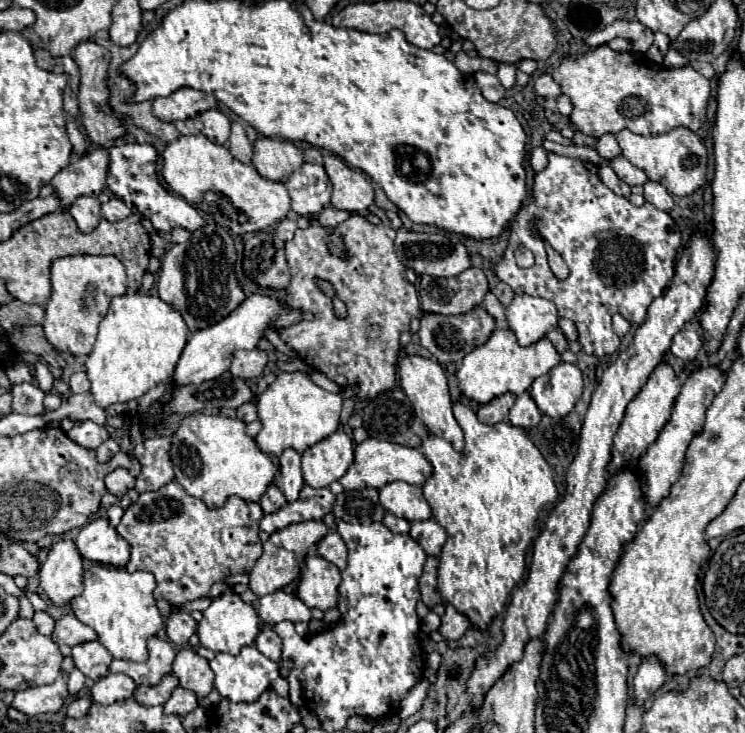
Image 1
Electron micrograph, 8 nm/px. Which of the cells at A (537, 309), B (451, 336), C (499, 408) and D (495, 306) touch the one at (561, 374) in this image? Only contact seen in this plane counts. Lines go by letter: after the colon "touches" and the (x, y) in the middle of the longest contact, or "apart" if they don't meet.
A: apart
B: apart
C: apart
D: apart

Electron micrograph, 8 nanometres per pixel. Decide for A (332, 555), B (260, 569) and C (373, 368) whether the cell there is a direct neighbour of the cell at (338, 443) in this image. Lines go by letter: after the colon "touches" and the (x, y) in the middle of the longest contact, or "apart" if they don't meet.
A: apart
B: apart
C: apart

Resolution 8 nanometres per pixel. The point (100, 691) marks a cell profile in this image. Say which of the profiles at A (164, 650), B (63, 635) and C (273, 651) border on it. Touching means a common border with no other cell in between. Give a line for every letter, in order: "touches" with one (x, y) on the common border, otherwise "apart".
A: touches (126, 675)
B: apart
C: apart

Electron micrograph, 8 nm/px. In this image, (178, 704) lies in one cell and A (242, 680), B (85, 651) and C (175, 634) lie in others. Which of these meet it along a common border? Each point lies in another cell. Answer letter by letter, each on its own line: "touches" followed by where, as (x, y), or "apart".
A: apart
B: apart
C: apart

